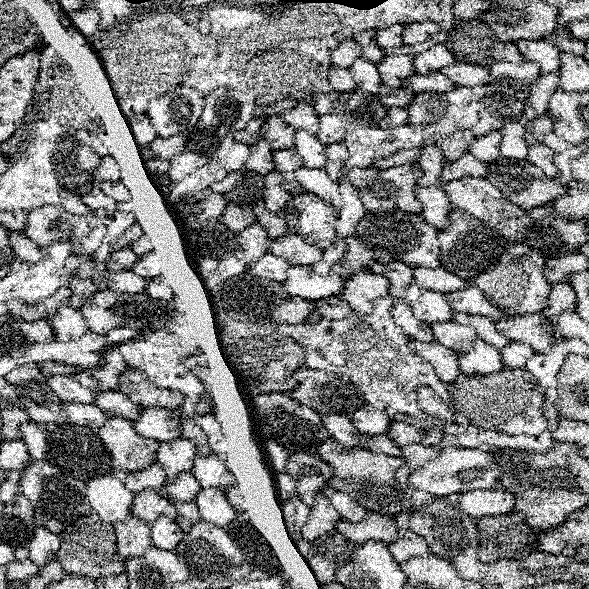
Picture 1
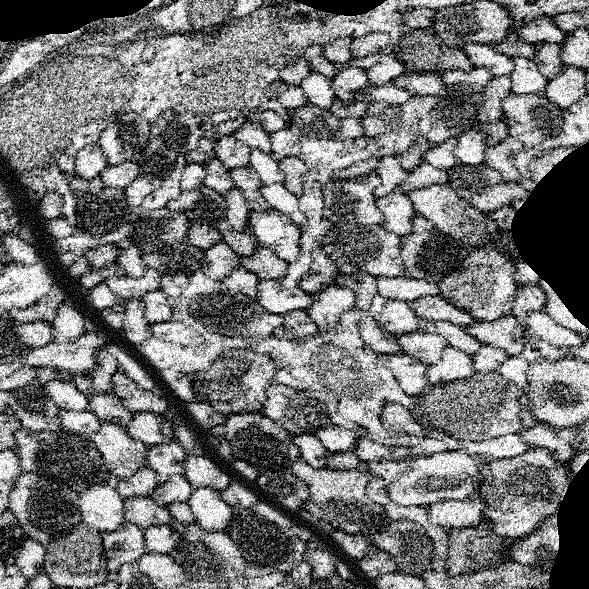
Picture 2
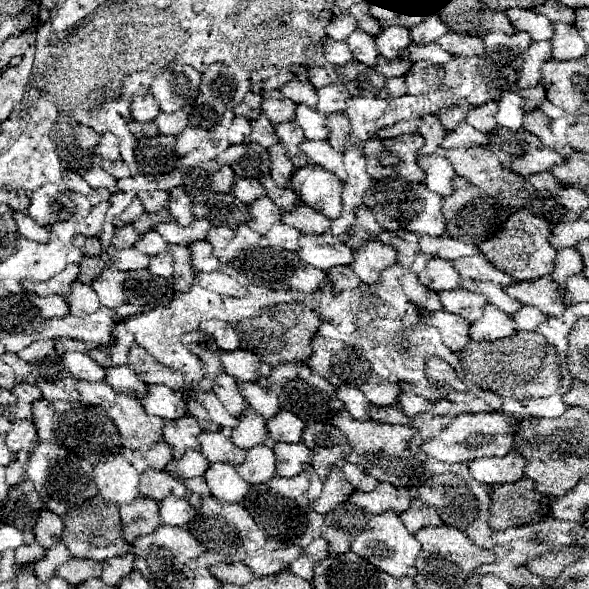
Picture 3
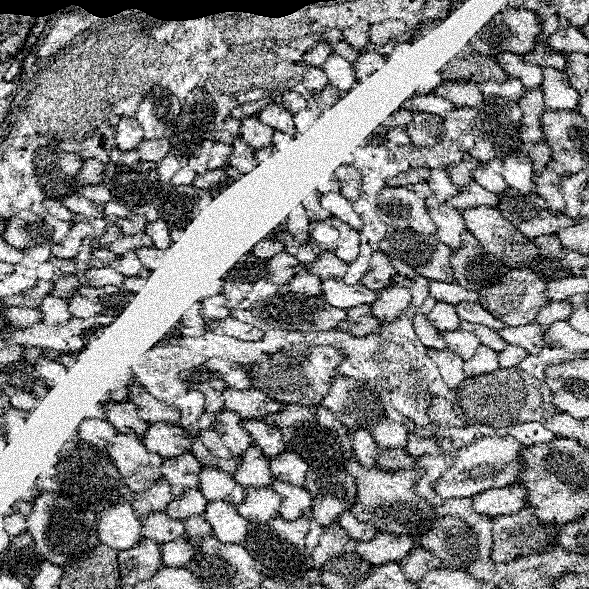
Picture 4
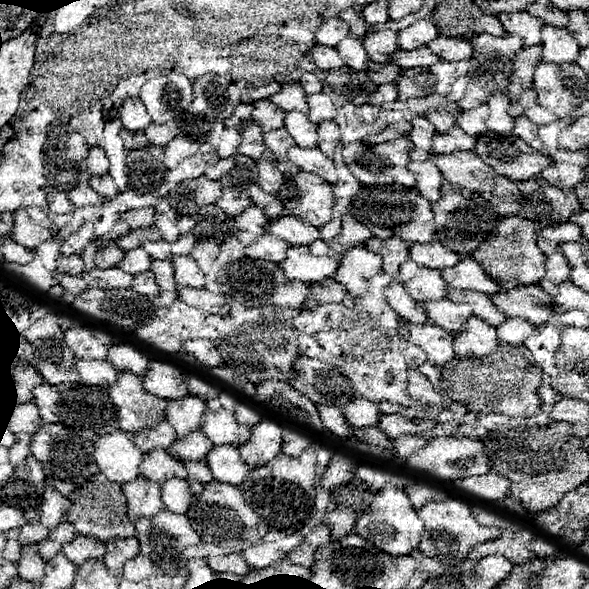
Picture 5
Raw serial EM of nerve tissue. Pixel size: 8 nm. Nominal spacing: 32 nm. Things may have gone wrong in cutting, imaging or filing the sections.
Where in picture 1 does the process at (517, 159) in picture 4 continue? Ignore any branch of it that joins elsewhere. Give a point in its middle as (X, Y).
(513, 148)

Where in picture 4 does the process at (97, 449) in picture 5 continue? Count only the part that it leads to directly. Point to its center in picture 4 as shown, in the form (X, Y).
(117, 527)

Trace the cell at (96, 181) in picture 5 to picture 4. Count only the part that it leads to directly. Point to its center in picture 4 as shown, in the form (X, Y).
(98, 194)

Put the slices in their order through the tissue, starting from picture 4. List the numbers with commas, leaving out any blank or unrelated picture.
4, 2, 3, 1, 5

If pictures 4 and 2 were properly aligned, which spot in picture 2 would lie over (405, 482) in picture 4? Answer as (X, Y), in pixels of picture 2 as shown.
(361, 485)

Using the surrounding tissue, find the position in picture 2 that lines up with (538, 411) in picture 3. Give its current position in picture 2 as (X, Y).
(494, 451)

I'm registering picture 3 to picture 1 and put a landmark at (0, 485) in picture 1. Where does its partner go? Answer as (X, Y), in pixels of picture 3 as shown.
(5, 466)

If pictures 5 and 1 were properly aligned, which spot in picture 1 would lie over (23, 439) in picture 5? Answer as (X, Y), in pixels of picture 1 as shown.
(10, 475)

